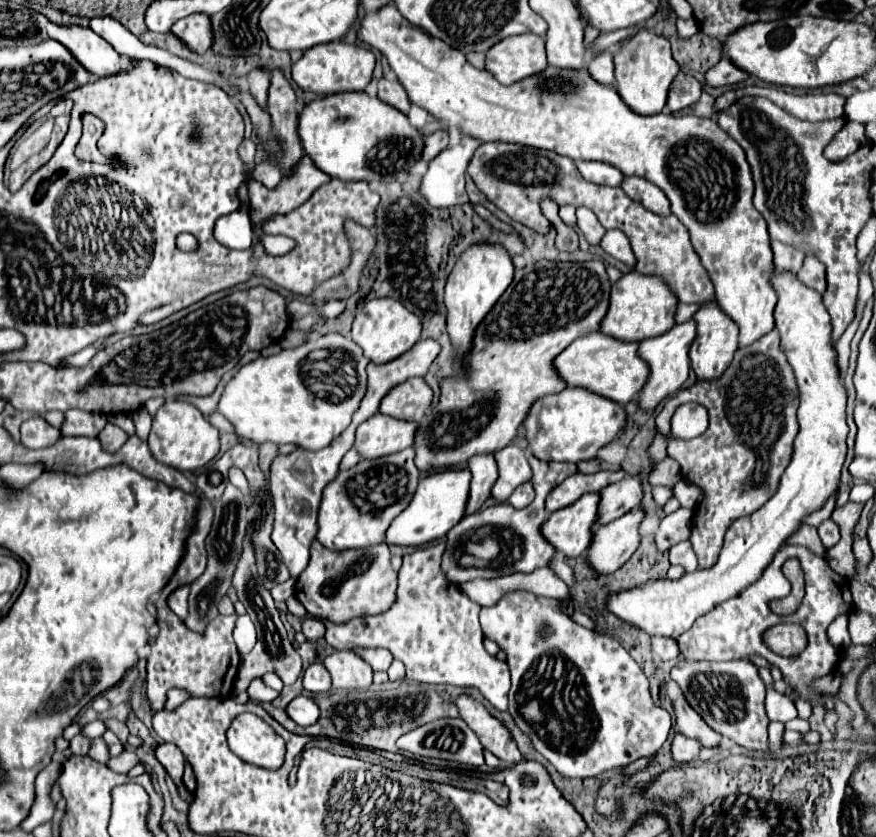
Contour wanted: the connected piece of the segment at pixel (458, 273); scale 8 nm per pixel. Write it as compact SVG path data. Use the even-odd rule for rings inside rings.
M473 243L455 263L447 287L445 287L445 305L447 305L447 331L451 343L457 349L457 355L463 357L471 347L471 335L481 319L491 311L493 303L505 293L513 281L513 263L507 249L501 243Z

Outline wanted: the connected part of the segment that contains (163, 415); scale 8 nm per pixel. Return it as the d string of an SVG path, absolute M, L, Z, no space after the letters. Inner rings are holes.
M167 401L153 417L153 427L149 433L149 451L151 455L169 467L179 471L195 471L207 465L219 453L219 433L205 419L205 415L191 403L185 401Z

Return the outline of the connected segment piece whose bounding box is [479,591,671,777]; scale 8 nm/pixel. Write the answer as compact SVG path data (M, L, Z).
M523 591L505 595L493 607L481 607L479 619L483 635L495 639L507 653L513 683L509 691L511 717L517 727L533 739L535 749L551 761L561 775L593 777L601 771L649 757L667 741L671 717L663 707L653 703L647 677L617 639L573 623L557 609L555 599L535 597Z

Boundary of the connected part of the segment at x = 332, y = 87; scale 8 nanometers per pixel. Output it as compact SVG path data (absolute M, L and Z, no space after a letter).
M335 41L307 49L303 57L293 65L293 79L303 91L333 95L343 91L363 91L373 77L373 69L375 69L375 55L369 49Z

